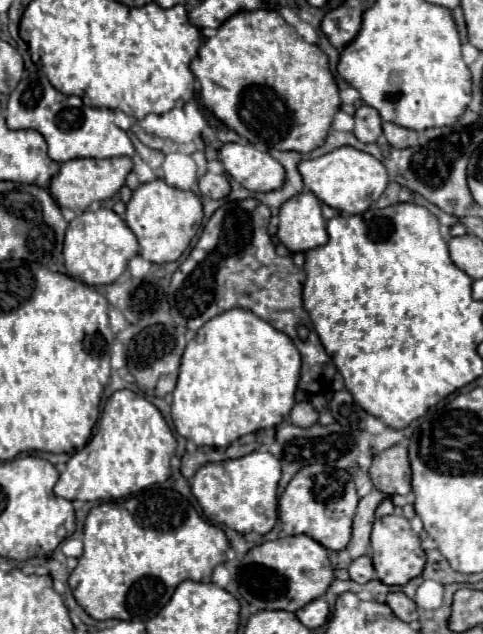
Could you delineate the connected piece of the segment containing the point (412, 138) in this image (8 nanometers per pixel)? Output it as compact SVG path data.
M384 123L384 137L392 147L412 147L418 141L418 133L412 129L402 129L400 125Z

